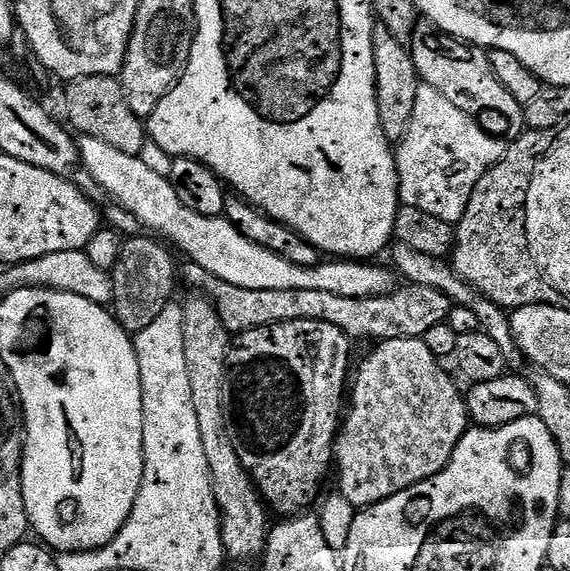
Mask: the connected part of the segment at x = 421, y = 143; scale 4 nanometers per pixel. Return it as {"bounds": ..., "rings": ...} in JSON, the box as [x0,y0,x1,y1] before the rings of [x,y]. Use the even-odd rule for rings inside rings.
{"bounds":[394,83,506,222],"rings":[[[421,83],[410,127],[394,149],[403,204],[418,207],[434,219],[460,222],[478,179],[503,159],[506,148],[505,142],[491,137],[480,123],[466,111],[458,111],[434,87]]]}

